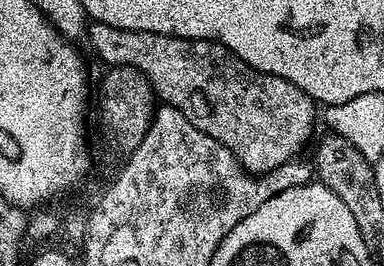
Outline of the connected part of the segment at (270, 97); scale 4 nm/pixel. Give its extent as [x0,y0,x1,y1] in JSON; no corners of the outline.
[87,22,315,174]

